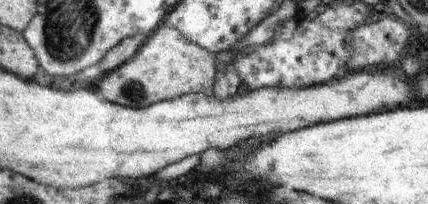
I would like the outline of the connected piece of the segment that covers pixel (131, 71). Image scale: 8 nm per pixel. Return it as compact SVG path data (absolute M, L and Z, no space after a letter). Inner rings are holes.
M169 25L161 26L159 32L141 46L132 62L127 62L103 76L99 90L103 98L111 103L130 108L146 108L163 101L179 99L191 93L213 95L215 60L201 45L186 40L181 33Z

